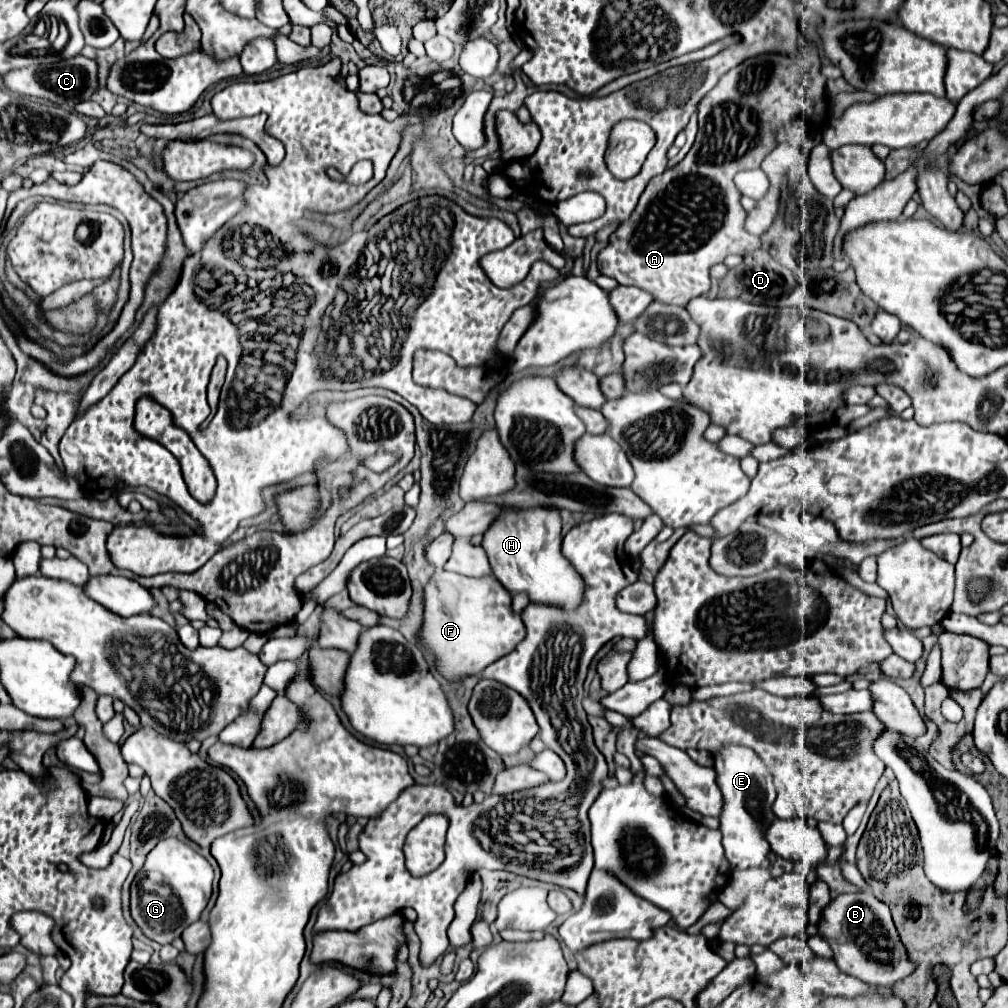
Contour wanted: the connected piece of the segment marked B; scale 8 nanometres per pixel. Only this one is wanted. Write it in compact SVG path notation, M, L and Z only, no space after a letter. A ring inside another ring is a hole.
M871 891L841 893L831 899L821 913L817 929L833 949L833 959L843 973L875 985L893 985L913 973L913 963L905 957L905 947L899 941L889 907L875 899Z

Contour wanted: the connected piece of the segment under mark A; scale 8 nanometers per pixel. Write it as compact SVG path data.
M803 43L801 57L797 57L789 69L783 69L781 63L769 65L769 59L761 55L733 67L699 103L699 133L695 145L679 165L659 175L659 185L647 185L633 217L617 227L609 245L599 253L599 271L617 279L621 285L635 285L649 291L659 303L685 307L691 299L705 295L711 289L709 269L713 265L723 263L731 253L747 257L761 249L761 239L745 229L747 211L741 205L741 193L735 187L733 177L743 169L753 169L763 163L763 159L777 147L775 137L783 123L793 123L803 117L812 123L812 127L822 126L829 116L825 83L827 79L821 75L821 57L813 43Z

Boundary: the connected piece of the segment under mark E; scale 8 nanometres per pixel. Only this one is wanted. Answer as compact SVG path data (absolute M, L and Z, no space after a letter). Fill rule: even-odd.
M733 745L733 749L725 749L725 753L717 753L715 769L717 769L717 783L725 799L719 817L725 857L729 865L735 869L761 867L761 863L771 853L769 843L765 839L765 829L777 819L773 813L773 803L775 803L773 779L767 773L763 761L759 761L759 757L751 749L739 745Z

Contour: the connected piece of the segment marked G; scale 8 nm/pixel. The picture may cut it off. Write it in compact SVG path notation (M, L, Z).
M161 839L131 885L131 915L141 931L159 945L173 943L183 929L197 921L211 897L213 867L179 839Z

